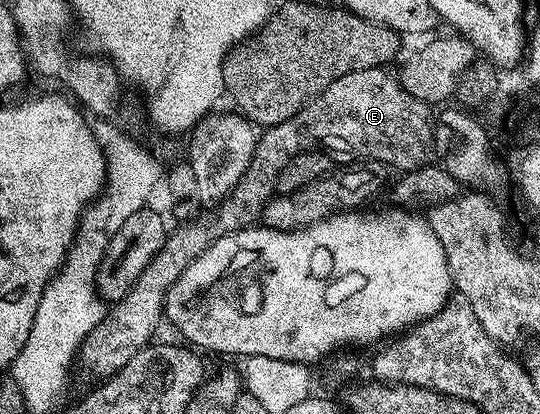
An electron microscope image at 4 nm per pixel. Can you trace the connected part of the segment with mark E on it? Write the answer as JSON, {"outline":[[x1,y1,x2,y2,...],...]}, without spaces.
{"outline":[[380,67,349,71,345,75,333,79,333,83,329,83,329,87,325,87,325,91,321,91,305,107,301,107,301,111,297,111,297,115,276,125,266,126,258,134,253,159,234,191,223,198,221,203,214,206,215,213,209,214,208,217,200,216,198,219,192,219,175,227,179,229,172,228,168,232,167,238,163,240,161,251,157,251,157,255,153,255,149,267,145,267,145,271,141,271,141,279,137,279,137,283,133,283,131,290,120,301,116,301,110,306,103,321,97,323,97,327,93,327,93,331,89,331,89,335,80,345,80,364,85,364,91,374,99,377,97,379,106,379,119,371,125,363,129,363,129,359,133,359,133,355,137,355,137,351,154,338,151,336,154,335,155,328,159,325,159,319,161,321,165,315,167,292,175,281,182,278,187,265,202,255,218,237,252,228,262,218,263,208,267,206,268,201,276,196,276,185,281,171,299,153,305,152,306,149,318,149,330,153,336,162,392,165,393,168,399,169,398,171,421,168,423,165,432,164,433,161,431,144,435,141,435,129,431,126,431,113,433,113,432,106,409,95,409,91,405,91,405,87,401,87,398,76,390,68]]}

